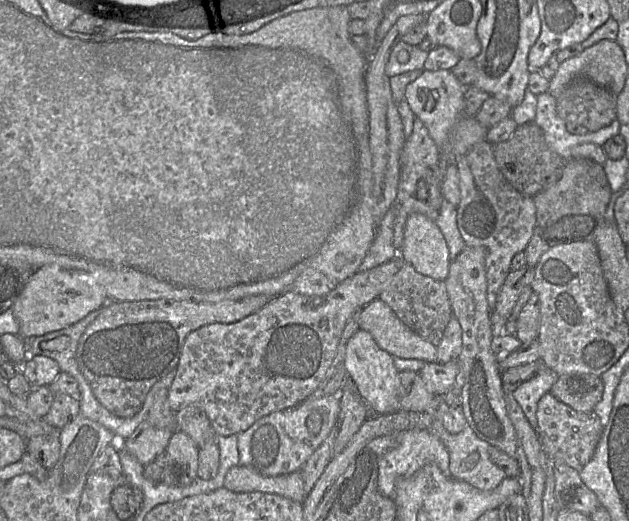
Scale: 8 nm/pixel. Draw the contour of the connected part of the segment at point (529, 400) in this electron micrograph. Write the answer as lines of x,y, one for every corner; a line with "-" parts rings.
546,365
530,380
522,383
515,391
513,398
520,405
526,419
537,432
536,412
541,397
549,393
559,376

